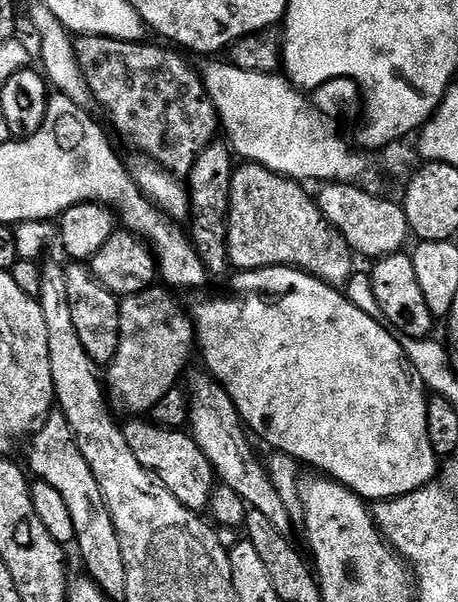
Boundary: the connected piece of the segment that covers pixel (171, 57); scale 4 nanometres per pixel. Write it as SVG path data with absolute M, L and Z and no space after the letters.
M89 34L77 37L74 45L76 48L76 59L82 68L82 76L86 76L86 84L90 88L95 105L97 107L100 105L101 108L108 113L108 118L112 121L113 128L140 153L140 156L147 159L149 163L162 167L162 169L168 171L170 174L187 176L190 172L190 168L194 168L194 160L198 160L198 156L202 156L202 152L205 148L209 146L211 142L217 141L218 138L216 109L208 98L203 77L198 73L198 70L195 70L195 68L184 59L187 57L185 57L183 53L177 52L175 49L172 49L173 51L163 50L160 46L148 46L149 44L145 44L144 42L123 42L122 40L103 38L102 36L90 36Z

